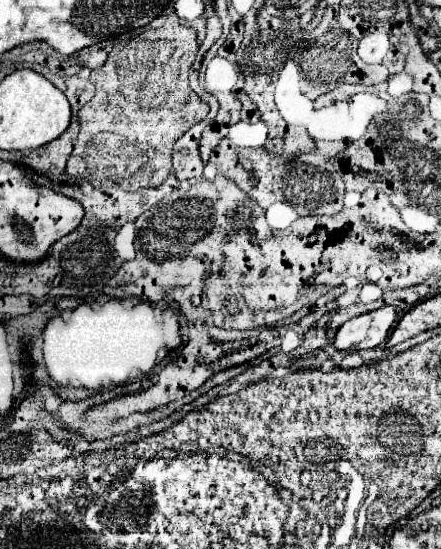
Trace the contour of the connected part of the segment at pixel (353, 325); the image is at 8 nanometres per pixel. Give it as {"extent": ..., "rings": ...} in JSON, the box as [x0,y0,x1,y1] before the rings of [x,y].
{"extent":[332,305,396,351],"rings":[[[390,305],[370,313],[362,313],[346,321],[338,329],[332,345],[338,351],[362,351],[378,347],[388,339],[394,321],[396,321],[396,311]]]}

